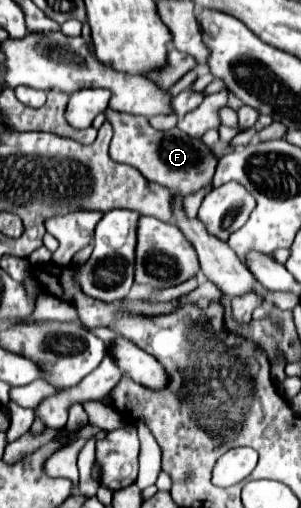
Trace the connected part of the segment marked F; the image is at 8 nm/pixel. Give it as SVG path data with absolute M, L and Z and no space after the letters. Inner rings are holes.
M105 110L105 116L115 130L111 148L109 148L109 156L115 162L137 168L149 182L161 184L181 198L195 194L203 188L211 188L219 158L203 144L201 138L187 136L179 128L173 128L167 132L155 130L147 122L145 116L121 114L121 112L113 112L113 110Z

